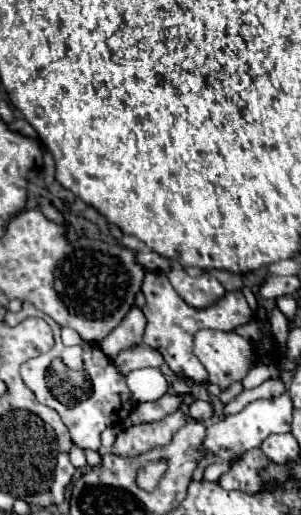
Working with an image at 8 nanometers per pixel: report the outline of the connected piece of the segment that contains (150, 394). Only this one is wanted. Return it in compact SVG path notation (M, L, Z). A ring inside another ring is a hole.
M138 368L126 374L126 384L136 402L154 402L168 392L168 382L158 368Z

